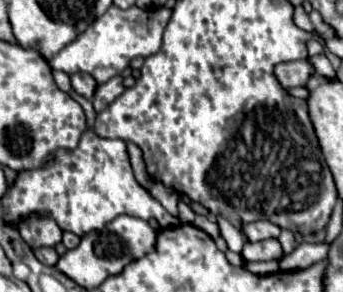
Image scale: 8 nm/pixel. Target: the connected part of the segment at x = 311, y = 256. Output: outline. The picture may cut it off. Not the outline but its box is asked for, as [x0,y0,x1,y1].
[279,243,327,271]

